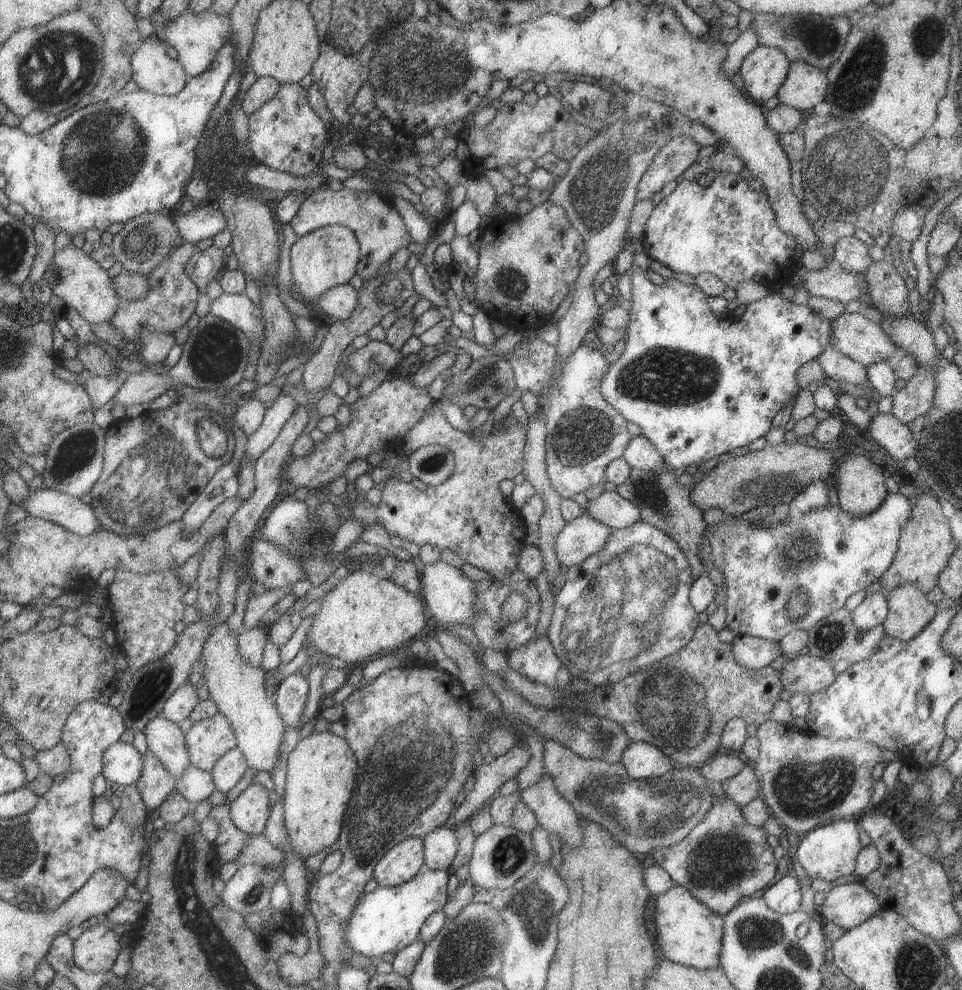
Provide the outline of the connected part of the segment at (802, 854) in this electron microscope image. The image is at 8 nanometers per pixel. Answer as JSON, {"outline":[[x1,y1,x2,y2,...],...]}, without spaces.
{"outline":[[857,818,836,820,811,830,800,841,795,858,812,880,820,878,833,885,838,878,850,876,856,870,858,853,862,848,860,830]]}

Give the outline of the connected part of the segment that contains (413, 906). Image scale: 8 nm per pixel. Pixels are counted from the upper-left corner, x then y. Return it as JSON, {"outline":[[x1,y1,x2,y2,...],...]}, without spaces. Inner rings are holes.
{"outline":[[424,868,412,880,397,887,377,887,369,894,362,894,350,920,344,926,348,946,371,959,379,961,382,954,396,954,418,939,424,921,430,914,443,910,449,901,449,874,446,870]]}

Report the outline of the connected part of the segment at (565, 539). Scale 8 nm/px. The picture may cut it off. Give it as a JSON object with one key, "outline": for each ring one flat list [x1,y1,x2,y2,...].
{"outline":[[582,516,566,523,554,540,554,552,564,566,574,566,604,548,612,529,600,524,592,516]]}

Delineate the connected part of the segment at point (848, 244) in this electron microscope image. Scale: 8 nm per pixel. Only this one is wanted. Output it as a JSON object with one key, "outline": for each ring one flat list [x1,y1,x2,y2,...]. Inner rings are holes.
{"outline":[[846,236,836,242,834,263,839,264,846,272,864,273,872,262,866,244,858,237]]}

